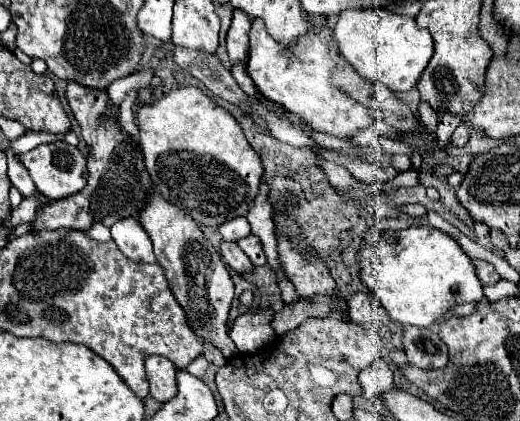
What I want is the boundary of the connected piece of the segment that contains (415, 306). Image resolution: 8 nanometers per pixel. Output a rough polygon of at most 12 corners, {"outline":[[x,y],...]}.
{"outline":[[371,227],[361,280],[395,324],[427,328],[481,302],[445,232]]}

